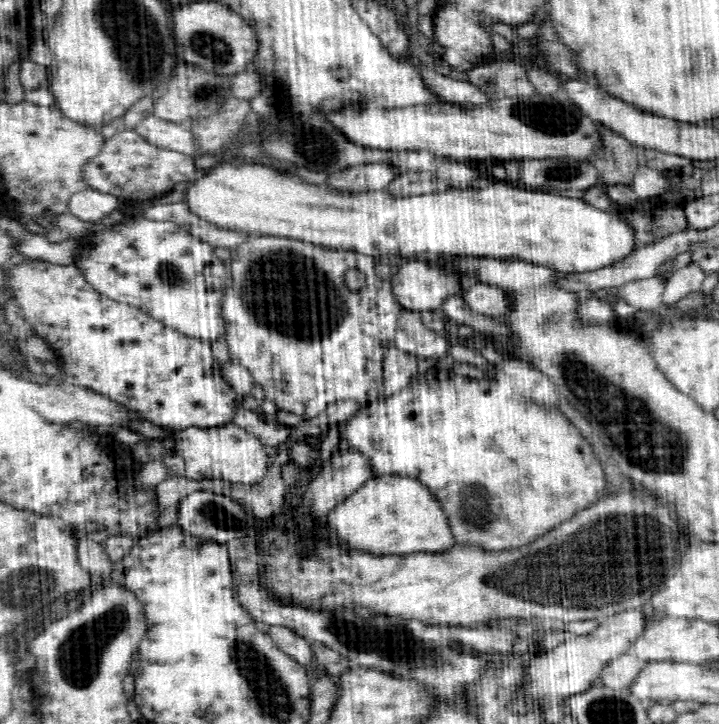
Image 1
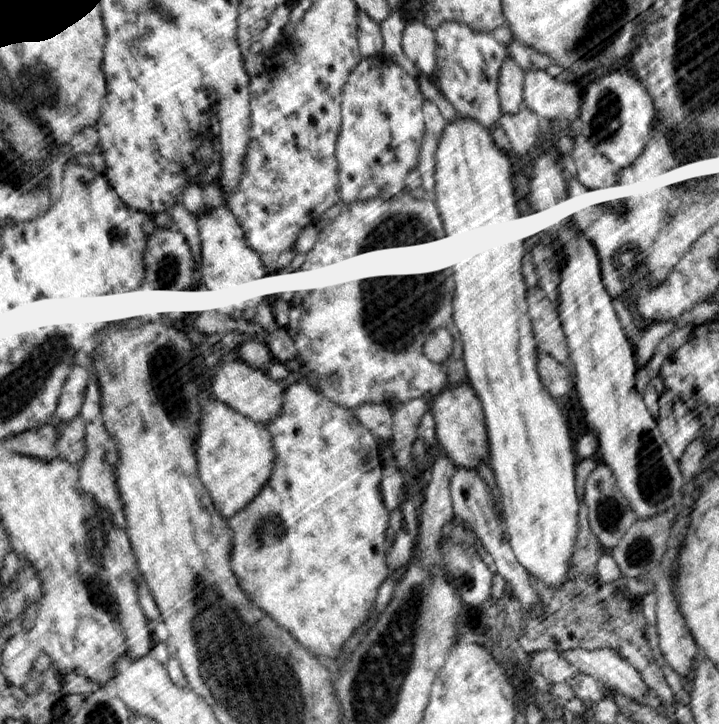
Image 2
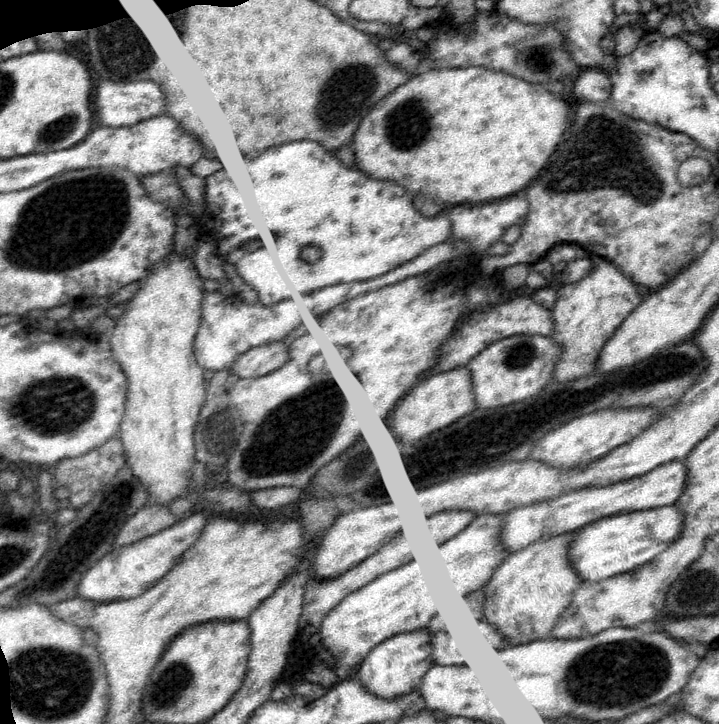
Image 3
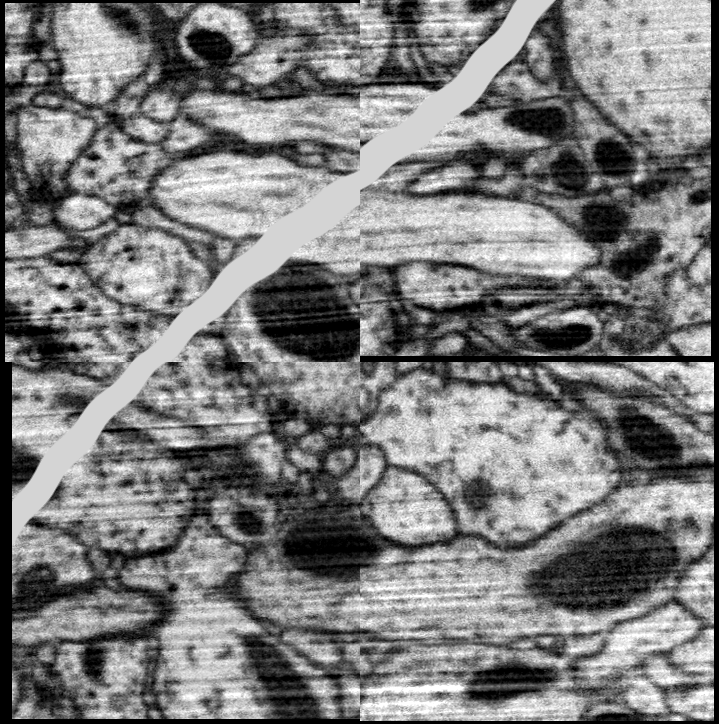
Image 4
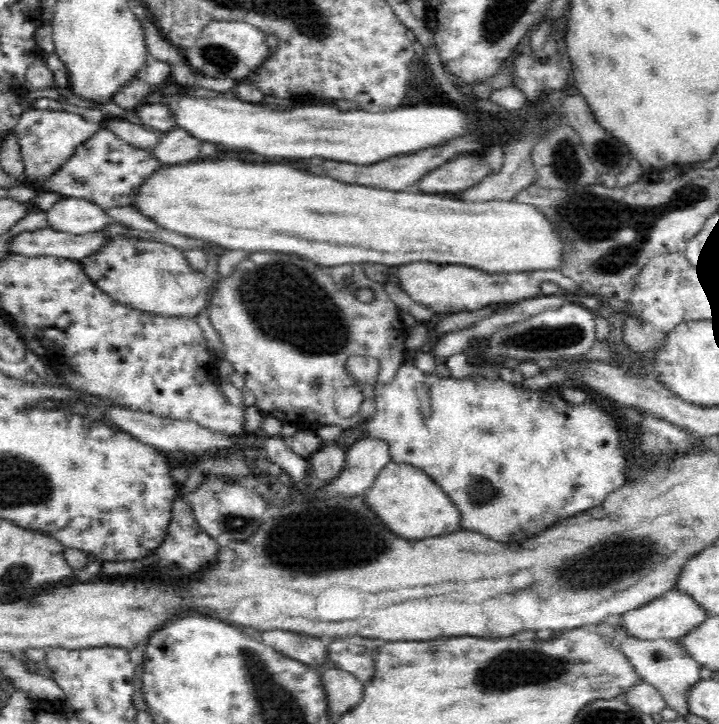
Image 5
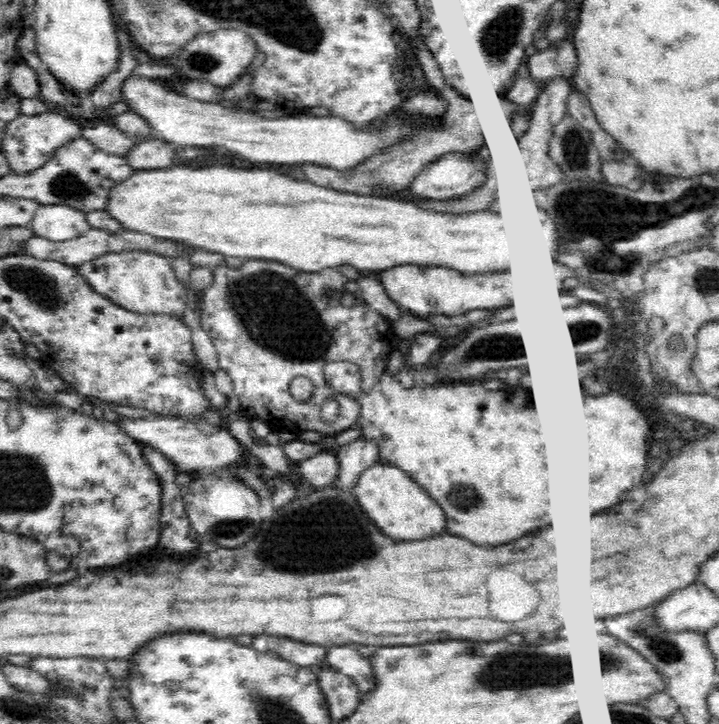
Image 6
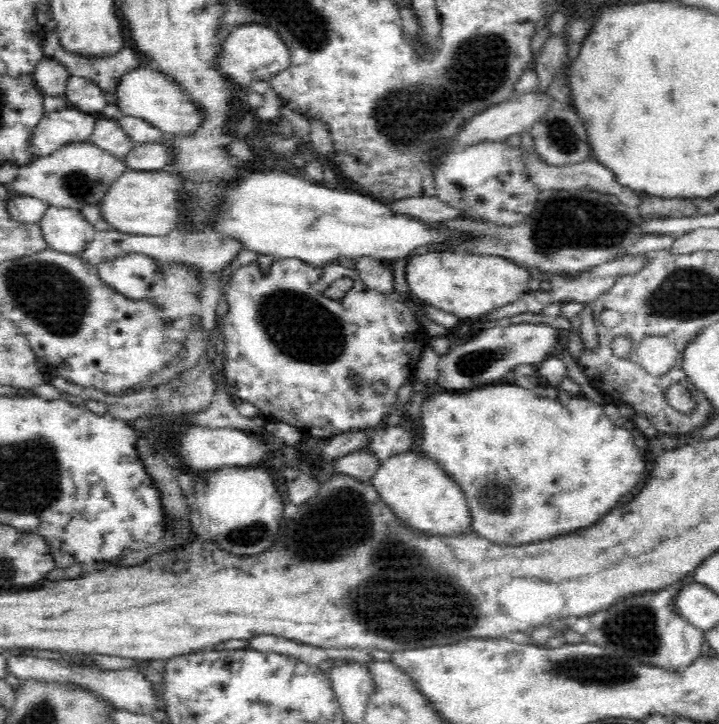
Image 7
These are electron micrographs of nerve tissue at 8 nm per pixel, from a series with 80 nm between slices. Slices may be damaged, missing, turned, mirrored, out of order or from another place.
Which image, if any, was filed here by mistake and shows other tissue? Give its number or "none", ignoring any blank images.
3

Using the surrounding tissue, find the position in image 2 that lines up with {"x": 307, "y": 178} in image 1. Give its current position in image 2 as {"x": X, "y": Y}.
{"x": 520, "y": 264}

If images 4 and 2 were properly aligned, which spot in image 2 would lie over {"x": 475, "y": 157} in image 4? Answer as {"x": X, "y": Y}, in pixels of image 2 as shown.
{"x": 595, "y": 418}

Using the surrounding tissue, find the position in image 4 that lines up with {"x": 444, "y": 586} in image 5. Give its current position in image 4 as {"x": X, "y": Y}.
{"x": 447, "y": 590}

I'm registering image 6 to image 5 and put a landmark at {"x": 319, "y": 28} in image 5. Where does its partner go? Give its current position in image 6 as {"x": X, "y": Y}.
{"x": 304, "y": 31}

